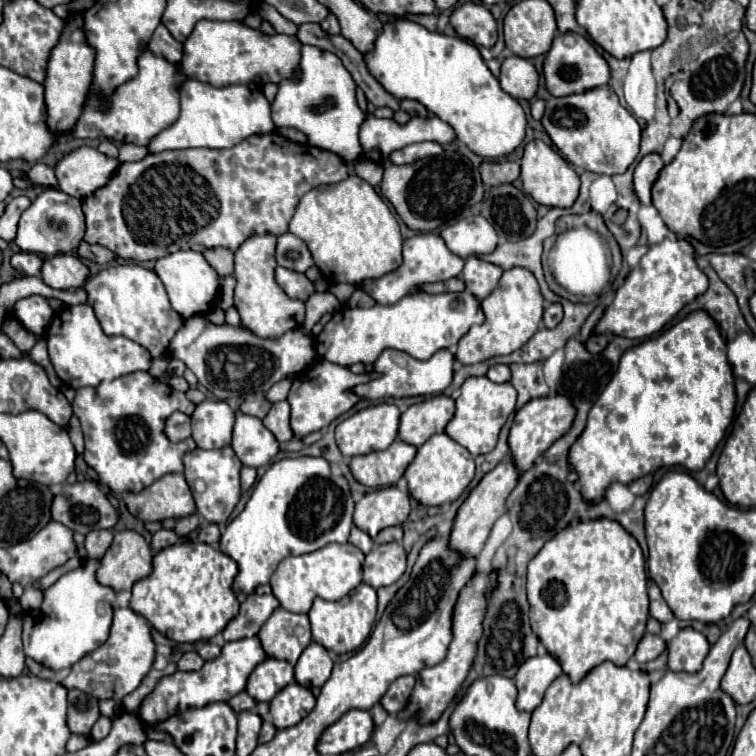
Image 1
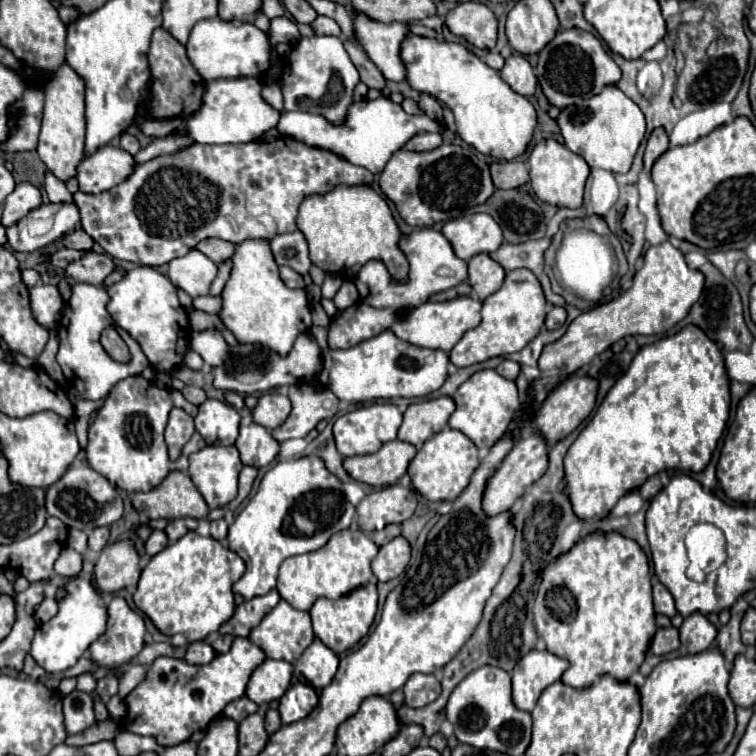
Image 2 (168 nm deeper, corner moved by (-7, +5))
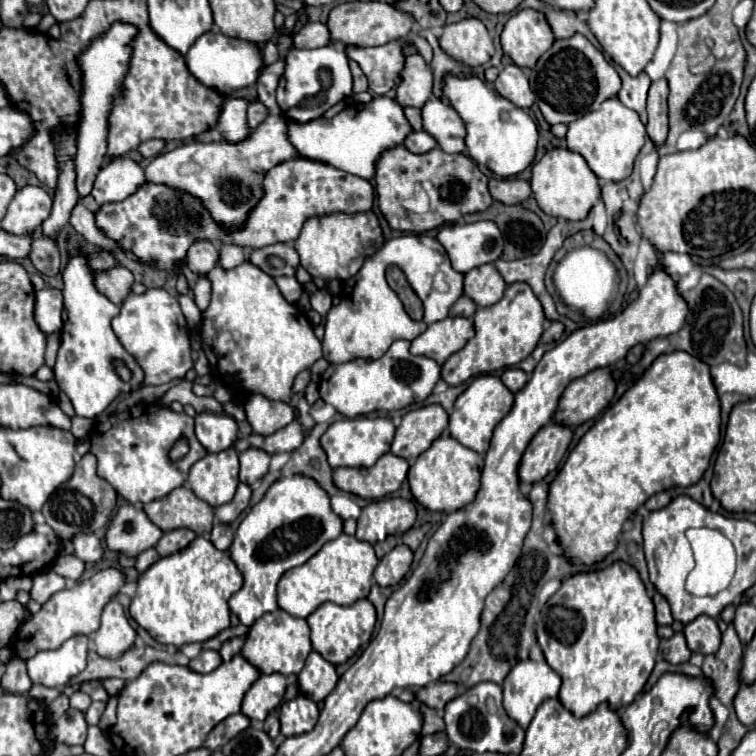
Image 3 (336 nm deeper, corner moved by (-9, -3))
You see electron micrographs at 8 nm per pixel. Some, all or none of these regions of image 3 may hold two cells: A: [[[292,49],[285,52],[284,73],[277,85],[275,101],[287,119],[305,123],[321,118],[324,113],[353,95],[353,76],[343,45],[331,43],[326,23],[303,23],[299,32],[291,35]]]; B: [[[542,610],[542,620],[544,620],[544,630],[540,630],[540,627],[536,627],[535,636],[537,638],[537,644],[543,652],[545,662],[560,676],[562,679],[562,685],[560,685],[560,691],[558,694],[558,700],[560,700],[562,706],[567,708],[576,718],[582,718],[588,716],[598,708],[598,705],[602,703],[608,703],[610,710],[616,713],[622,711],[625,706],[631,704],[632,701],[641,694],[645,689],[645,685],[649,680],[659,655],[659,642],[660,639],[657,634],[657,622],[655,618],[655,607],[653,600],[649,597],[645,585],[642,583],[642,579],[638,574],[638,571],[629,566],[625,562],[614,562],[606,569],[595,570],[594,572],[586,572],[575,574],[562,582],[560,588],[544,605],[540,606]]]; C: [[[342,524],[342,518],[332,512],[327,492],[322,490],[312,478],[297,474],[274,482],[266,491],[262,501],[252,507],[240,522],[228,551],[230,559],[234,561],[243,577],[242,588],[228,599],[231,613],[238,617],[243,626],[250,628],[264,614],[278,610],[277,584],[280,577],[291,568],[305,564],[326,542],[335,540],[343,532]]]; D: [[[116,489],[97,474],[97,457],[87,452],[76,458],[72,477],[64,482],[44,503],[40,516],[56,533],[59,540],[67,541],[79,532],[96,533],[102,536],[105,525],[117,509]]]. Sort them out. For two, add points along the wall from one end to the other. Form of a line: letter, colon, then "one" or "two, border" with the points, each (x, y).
A: two, border (331, 43), (321, 47), (294, 47), (292, 49)
B: one
C: one
D: one

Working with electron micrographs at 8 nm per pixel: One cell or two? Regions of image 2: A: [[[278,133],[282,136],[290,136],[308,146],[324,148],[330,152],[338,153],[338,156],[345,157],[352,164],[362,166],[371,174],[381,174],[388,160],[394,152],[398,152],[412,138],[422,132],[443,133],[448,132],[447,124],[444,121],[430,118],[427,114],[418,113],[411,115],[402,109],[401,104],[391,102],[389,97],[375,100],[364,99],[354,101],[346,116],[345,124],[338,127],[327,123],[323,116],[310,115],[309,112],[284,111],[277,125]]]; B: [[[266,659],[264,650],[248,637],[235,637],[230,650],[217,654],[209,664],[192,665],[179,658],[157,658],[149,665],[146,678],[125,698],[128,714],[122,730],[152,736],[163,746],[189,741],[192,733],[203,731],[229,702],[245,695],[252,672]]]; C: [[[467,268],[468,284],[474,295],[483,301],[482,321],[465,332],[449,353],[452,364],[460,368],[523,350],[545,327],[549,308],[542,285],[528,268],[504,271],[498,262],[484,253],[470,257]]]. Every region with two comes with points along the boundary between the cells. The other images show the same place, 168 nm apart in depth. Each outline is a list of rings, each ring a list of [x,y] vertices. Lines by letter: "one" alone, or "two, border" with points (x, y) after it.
A: one
B: one
C: two, border (507, 271), (499, 288), (482, 300)

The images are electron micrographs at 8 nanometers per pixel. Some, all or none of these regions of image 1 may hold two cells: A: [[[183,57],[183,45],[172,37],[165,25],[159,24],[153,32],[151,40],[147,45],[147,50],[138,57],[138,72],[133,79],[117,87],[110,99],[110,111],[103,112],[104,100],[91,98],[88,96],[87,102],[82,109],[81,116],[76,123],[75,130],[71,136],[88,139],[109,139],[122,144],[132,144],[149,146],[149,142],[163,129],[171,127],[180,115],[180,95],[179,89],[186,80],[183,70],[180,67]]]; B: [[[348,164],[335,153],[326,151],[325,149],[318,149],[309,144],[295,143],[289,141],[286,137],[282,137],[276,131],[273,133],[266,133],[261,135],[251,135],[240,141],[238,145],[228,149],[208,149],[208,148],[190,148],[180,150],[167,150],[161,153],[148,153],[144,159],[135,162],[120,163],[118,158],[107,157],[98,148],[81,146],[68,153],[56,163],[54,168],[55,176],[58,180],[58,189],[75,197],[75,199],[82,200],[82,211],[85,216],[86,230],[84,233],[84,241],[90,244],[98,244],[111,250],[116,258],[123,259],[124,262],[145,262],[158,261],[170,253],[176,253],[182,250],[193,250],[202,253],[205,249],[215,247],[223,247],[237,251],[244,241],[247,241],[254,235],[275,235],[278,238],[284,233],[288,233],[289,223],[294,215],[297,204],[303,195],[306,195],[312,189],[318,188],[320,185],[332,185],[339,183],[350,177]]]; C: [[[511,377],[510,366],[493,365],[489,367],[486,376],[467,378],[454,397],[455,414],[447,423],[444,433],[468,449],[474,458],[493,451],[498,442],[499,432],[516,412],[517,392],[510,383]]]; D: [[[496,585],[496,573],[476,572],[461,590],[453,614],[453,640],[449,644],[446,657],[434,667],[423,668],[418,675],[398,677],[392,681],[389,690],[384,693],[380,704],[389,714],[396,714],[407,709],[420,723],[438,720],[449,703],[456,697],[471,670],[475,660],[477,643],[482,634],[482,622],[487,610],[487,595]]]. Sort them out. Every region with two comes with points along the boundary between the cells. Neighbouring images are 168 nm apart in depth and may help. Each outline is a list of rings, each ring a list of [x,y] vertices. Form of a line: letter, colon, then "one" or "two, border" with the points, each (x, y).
A: two, border (147, 50), (163, 57), (179, 65)
B: two, border (120, 163), (103, 186), (81, 199)
C: two, border (485, 376), (488, 376), (494, 382), (509, 382)
D: two, border (416, 676), (411, 692), (406, 708)

